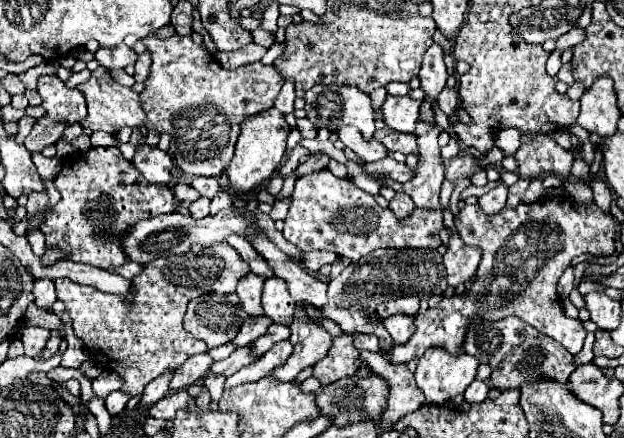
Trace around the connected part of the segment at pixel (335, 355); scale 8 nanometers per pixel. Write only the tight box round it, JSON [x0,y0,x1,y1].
[303,304,359,386]

